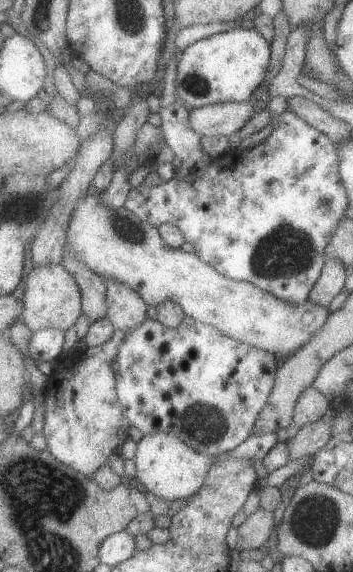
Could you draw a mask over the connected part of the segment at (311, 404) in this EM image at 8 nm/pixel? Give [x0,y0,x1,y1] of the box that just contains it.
[292,387,331,426]

